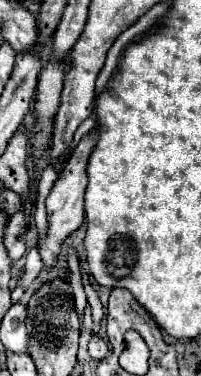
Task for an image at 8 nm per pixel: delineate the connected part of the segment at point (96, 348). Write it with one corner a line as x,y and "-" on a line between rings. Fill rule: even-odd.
93,336
93,340
89,342
89,356
95,358
95,360
103,360
107,356
105,340
101,340
99,336

